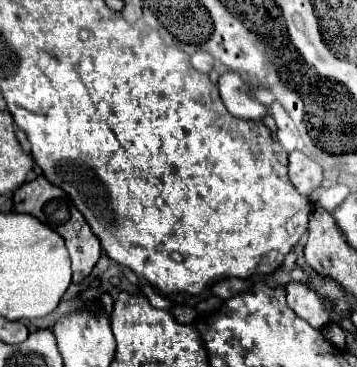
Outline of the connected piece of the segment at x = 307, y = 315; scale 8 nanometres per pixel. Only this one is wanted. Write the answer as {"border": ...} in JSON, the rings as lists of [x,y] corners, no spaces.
{"border":[[[288,283],[286,287],[286,295],[288,295],[288,307],[304,321],[308,321],[314,329],[322,329],[324,325],[328,325],[330,321],[330,313],[328,309],[324,309],[322,299],[312,293],[312,289],[308,289],[302,283]]]}

